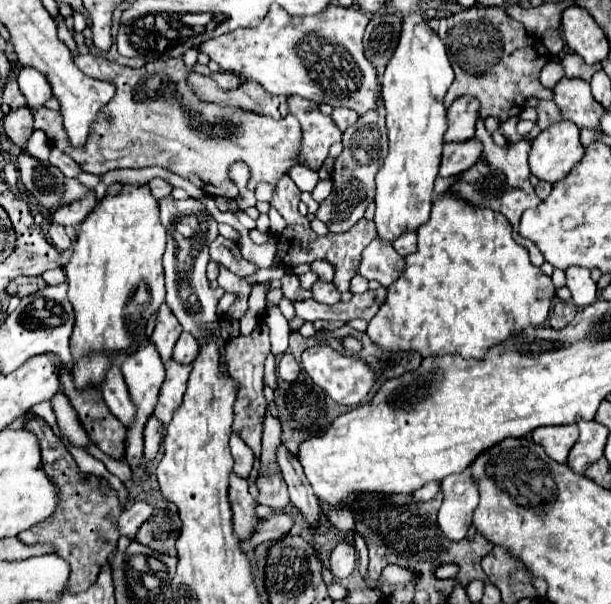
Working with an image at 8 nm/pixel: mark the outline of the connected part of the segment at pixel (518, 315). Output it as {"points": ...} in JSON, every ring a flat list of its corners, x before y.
{"points":[[450,194,434,200,430,220,416,230,418,250,408,254,406,268,398,282,388,286,386,302,368,322,368,338,382,350,392,354,418,352,428,356,462,356,482,360,490,346,504,342,512,334,520,334,526,326,542,326,554,302,554,284,528,258,528,250,512,238,512,226,502,214,478,210]]}

